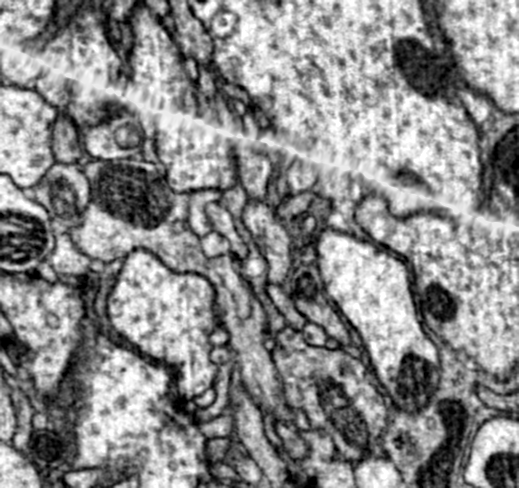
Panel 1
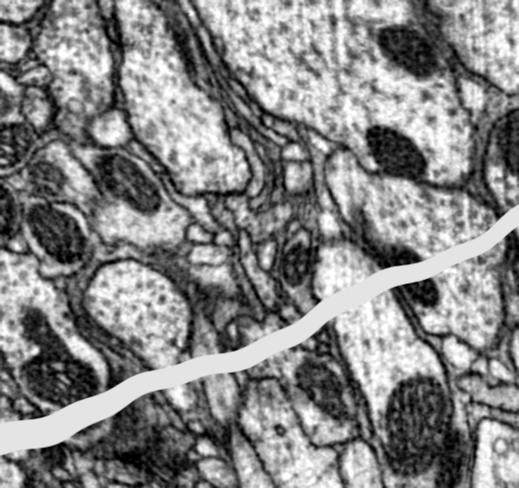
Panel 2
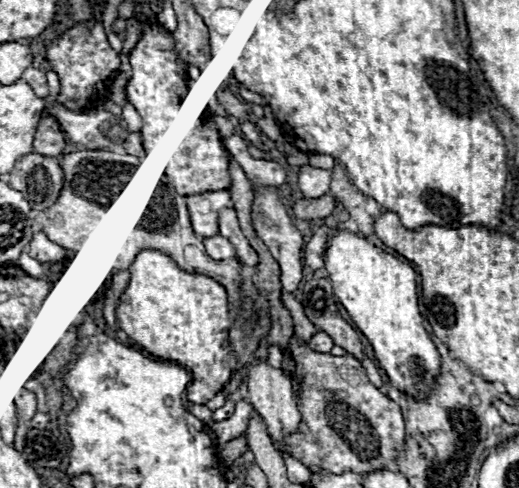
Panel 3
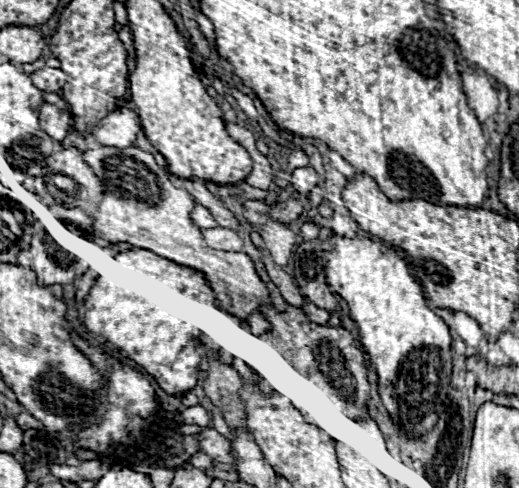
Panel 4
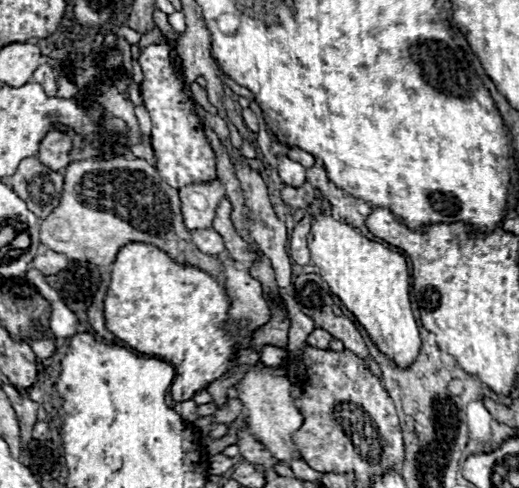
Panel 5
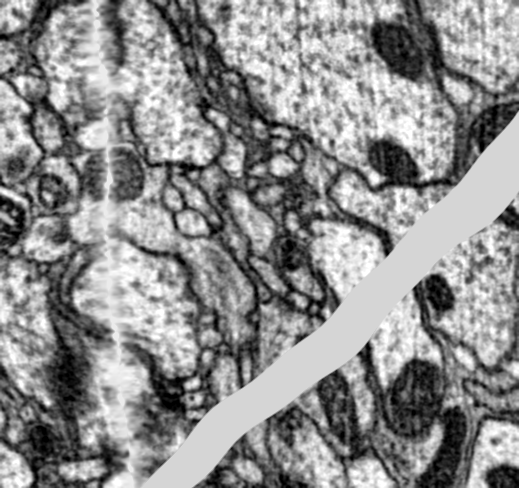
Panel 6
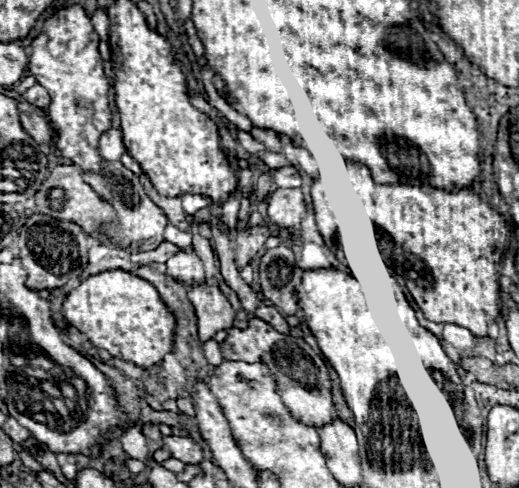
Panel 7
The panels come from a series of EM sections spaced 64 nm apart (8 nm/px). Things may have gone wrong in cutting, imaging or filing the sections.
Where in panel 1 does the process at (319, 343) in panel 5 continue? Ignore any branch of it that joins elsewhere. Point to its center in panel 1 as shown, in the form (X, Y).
(316, 336)

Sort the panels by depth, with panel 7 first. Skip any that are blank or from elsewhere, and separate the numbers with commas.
7, 2, 4, 6, 1, 3, 5

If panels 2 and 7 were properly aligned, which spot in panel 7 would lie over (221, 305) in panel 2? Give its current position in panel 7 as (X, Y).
(208, 315)

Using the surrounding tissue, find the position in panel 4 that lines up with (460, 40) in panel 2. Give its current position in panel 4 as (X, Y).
(458, 27)

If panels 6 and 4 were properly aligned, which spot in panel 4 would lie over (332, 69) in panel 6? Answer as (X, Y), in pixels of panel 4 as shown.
(360, 88)

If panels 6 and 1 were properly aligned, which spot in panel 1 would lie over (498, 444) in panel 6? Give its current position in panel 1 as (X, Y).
(500, 435)

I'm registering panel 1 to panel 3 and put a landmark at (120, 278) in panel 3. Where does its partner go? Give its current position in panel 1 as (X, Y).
(113, 272)

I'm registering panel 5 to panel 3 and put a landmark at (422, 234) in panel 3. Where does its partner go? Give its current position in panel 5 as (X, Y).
(413, 226)

